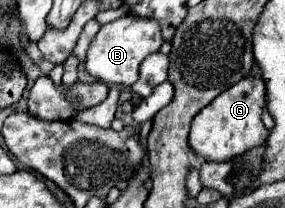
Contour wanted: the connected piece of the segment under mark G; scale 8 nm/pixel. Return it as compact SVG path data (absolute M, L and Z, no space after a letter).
M245 77L225 93L217 95L203 111L199 111L191 123L189 145L207 161L227 161L245 153L247 149L267 141L269 131L261 121L265 107L265 83L261 77Z

